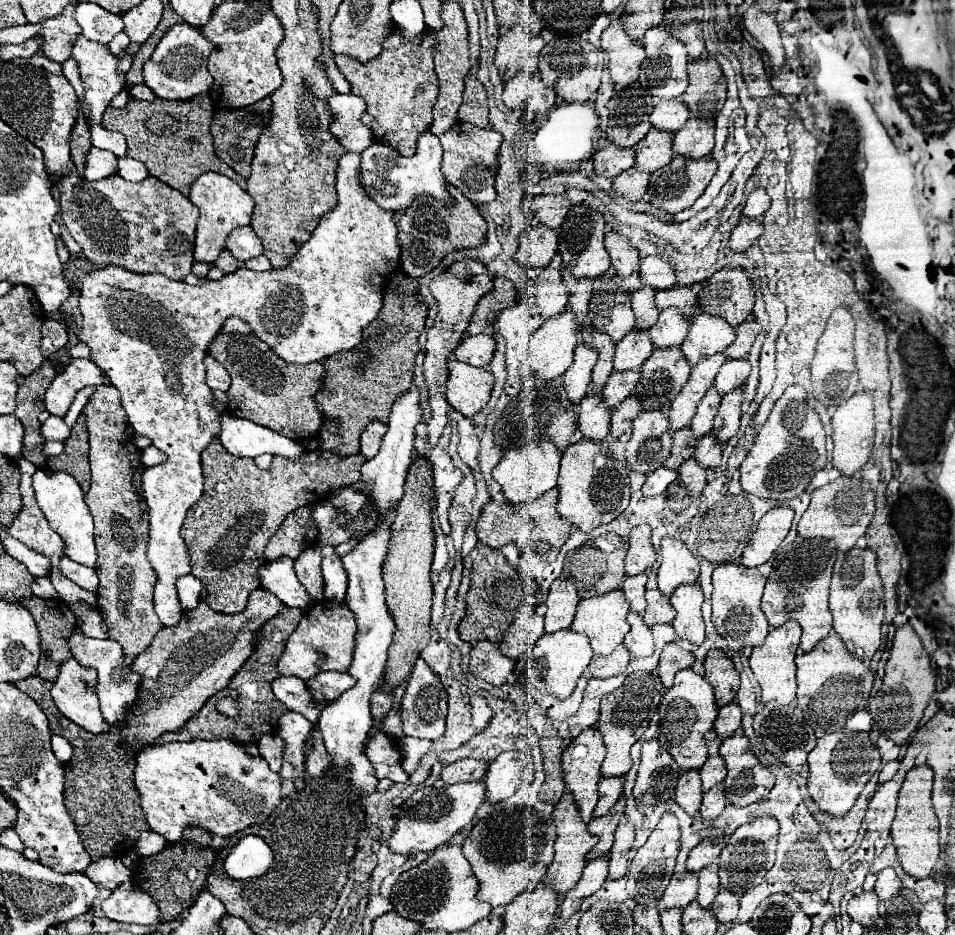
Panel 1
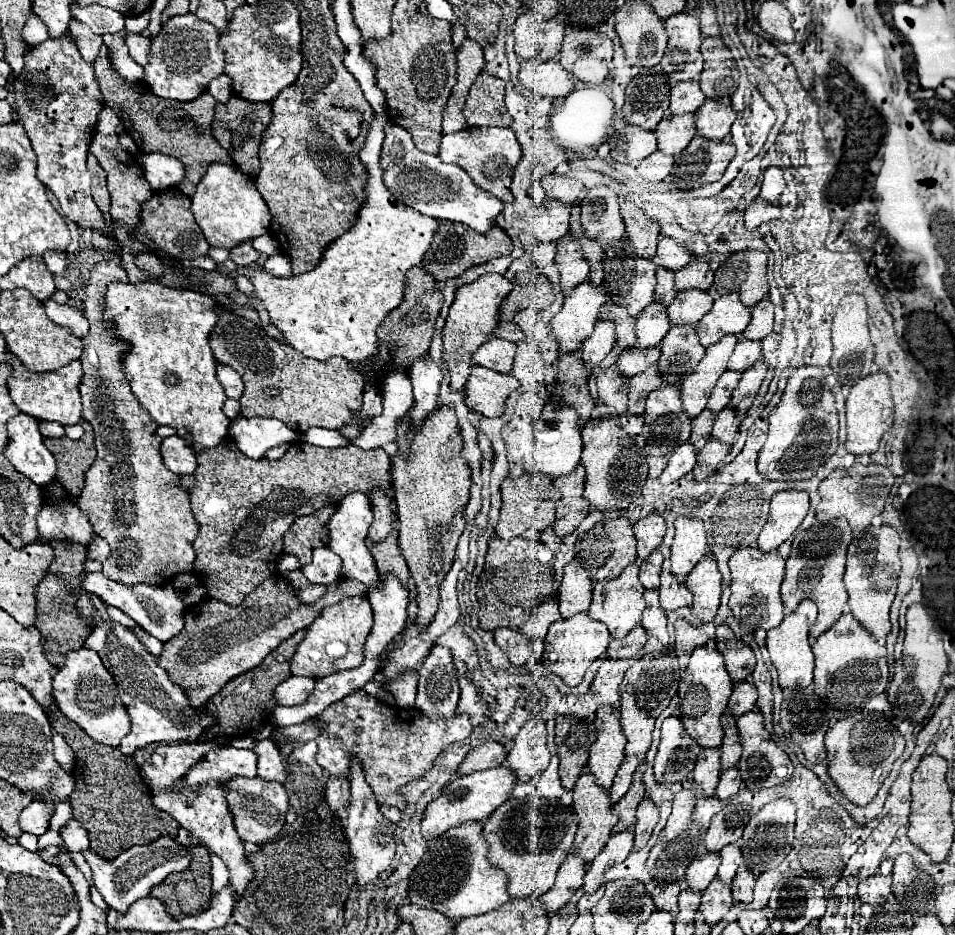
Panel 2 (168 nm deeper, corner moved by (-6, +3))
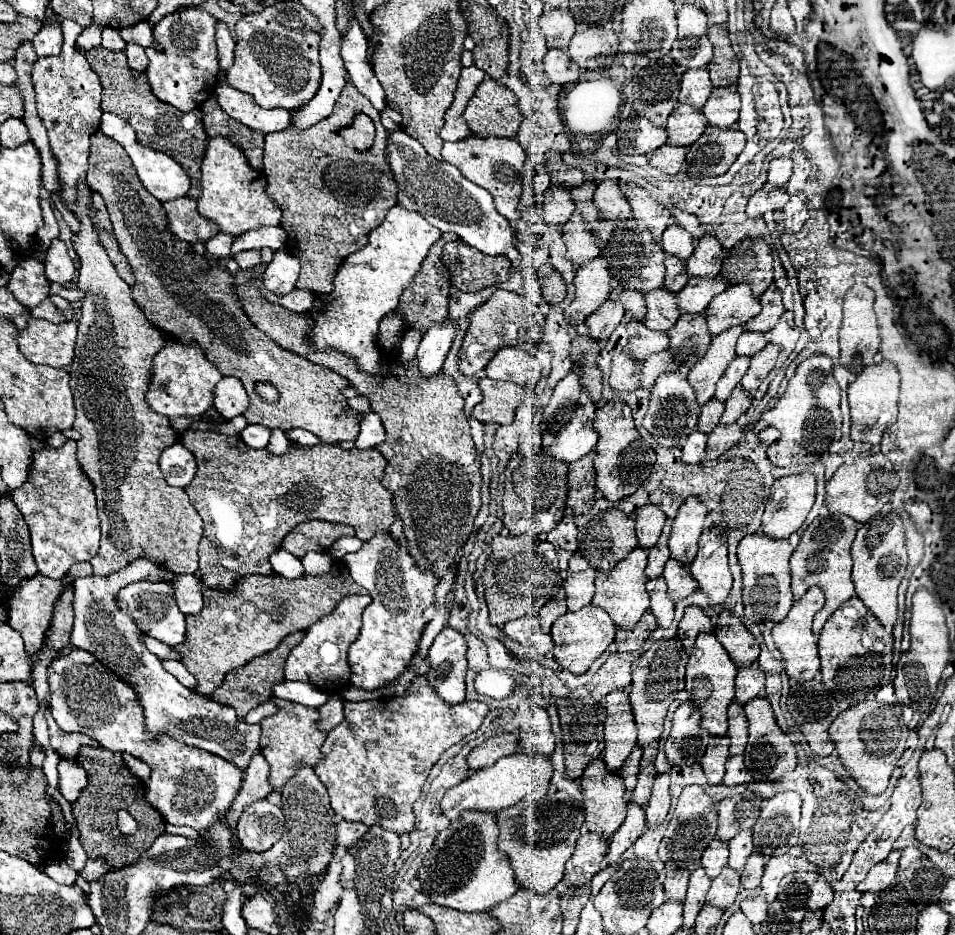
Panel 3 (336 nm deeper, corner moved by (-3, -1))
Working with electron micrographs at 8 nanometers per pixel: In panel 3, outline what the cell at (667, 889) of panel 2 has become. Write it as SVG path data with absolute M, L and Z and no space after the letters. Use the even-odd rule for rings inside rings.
M672 870L664 880L664 892L670 900L684 900L688 886L688 870Z

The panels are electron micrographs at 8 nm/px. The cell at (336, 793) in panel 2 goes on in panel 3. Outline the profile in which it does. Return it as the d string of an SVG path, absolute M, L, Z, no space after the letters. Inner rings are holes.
M340 818L340 822L336 824L336 842L344 848L350 848L366 830L368 826L362 822L348 822Z

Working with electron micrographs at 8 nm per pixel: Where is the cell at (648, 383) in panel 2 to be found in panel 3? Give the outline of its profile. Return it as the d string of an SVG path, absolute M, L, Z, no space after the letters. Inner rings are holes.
M668 350L664 352L658 352L658 354L652 354L644 360L642 364L642 374L640 374L640 388L644 390L650 390L656 382L658 376L662 376L666 370L668 370L668 364L670 364L672 356Z

